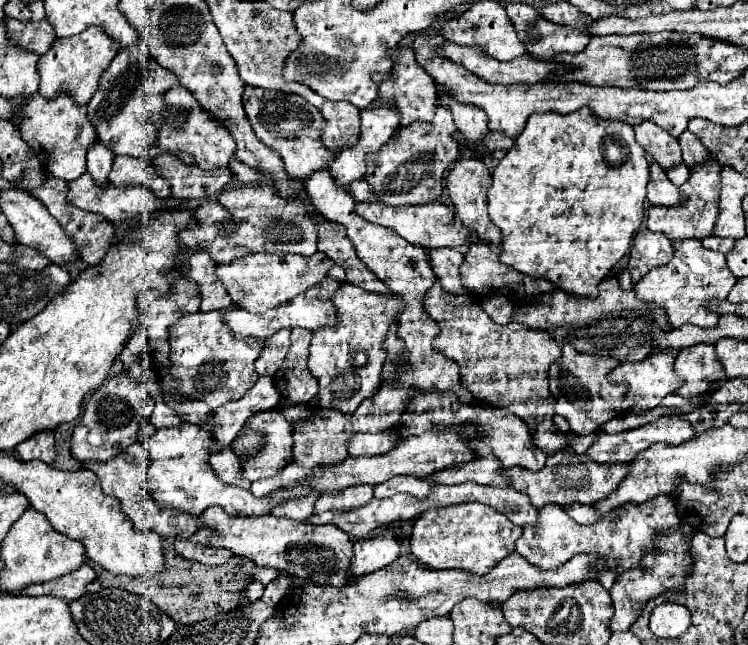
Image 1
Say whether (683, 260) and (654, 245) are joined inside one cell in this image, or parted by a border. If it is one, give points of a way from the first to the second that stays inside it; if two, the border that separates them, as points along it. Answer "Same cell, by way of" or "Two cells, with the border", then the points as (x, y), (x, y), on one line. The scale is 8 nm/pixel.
Two cells, with the border (633, 285), (636, 285), (643, 277), (646, 277), (650, 270), (670, 263), (674, 255), (672, 241)

